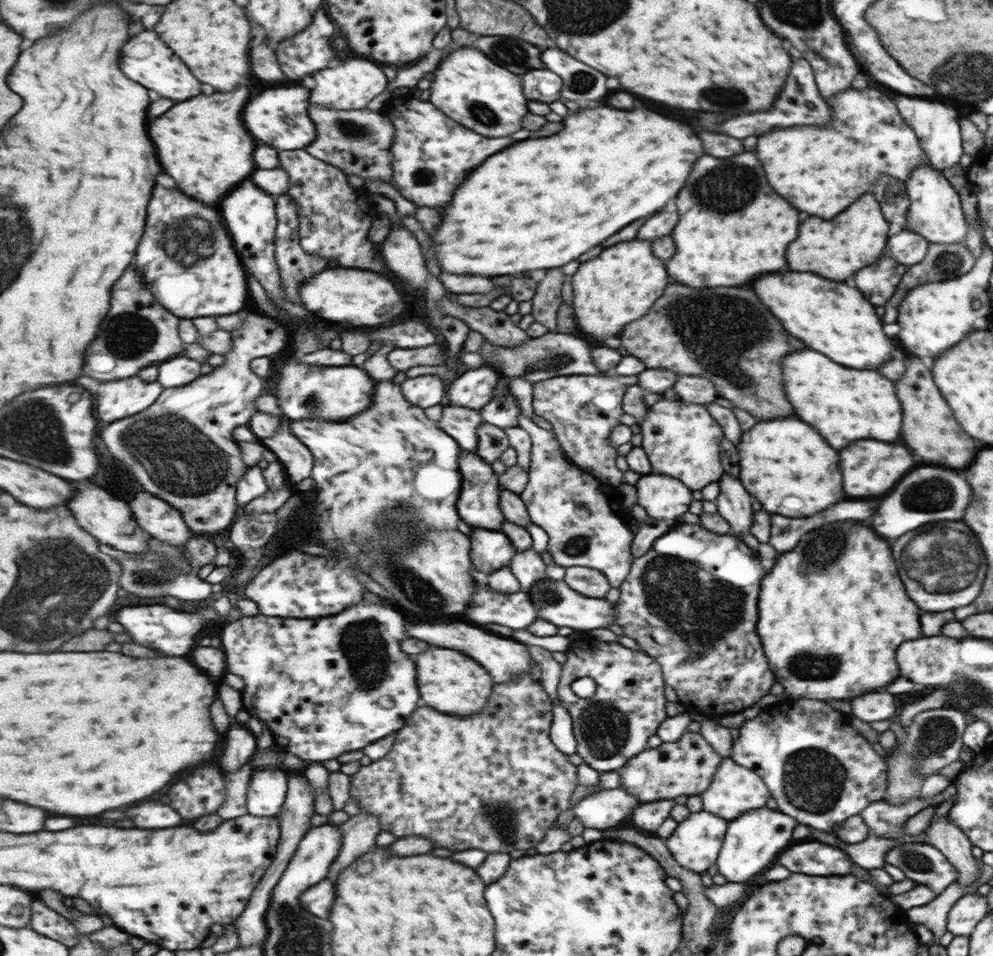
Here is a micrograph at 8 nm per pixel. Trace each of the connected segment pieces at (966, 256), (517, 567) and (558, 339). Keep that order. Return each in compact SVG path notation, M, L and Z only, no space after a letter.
M963 242L951 244L930 243L921 262L909 266L909 274L901 278L901 290L893 294L893 304L885 308L885 324L893 324L897 316L897 302L905 296L907 290L923 282L953 280L968 273L975 264L971 252Z
M533 548L517 552L511 564L510 567L523 585L524 591L530 592L537 582L548 578L547 565L543 562L541 554Z
M549 331L541 337L535 337L517 348L497 347L494 362L498 362L502 372L507 377L513 379L520 378L529 381L532 384L543 380L555 378L557 376L607 376L611 372L599 370L591 358L589 358L589 344L575 338L570 333L554 333Z

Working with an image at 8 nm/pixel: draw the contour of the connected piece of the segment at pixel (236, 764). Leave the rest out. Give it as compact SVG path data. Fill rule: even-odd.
M230 718L226 734L228 742L221 758L221 767L225 773L232 773L249 764L259 750L257 737L245 724L237 722L234 718Z

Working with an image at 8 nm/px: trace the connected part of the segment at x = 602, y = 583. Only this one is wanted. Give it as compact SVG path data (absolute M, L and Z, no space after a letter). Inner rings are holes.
M568 567L564 580L573 590L588 598L604 599L610 586L607 579L598 570L587 567Z

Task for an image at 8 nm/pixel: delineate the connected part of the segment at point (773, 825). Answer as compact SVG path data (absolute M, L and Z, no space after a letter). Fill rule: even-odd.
M761 808L749 810L728 822L727 833L716 858L717 872L728 882L745 882L757 872L765 870L775 856L791 842L791 830L798 823L794 818L779 811Z

